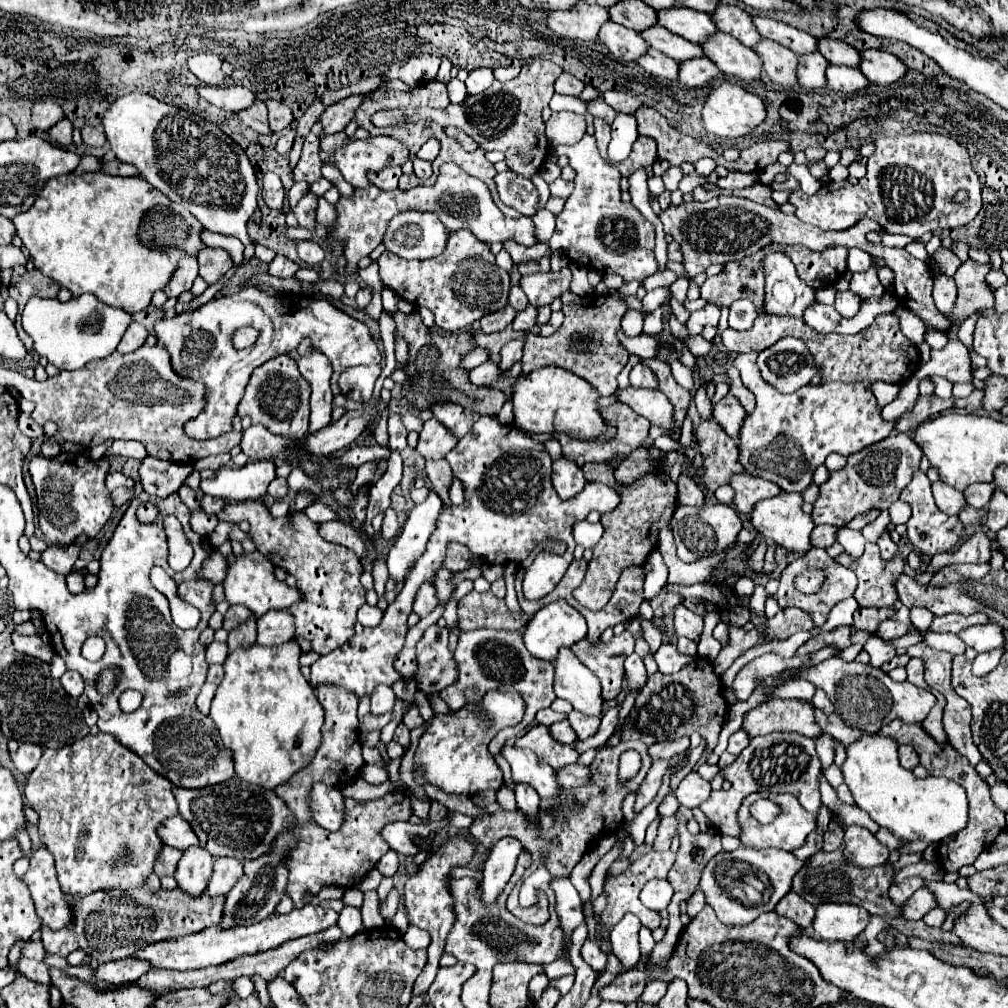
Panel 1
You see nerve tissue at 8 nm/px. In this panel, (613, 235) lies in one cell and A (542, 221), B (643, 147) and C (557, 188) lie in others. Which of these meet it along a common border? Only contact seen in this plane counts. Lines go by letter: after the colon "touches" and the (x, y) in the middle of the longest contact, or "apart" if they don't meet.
A: touches (553, 231)
B: touches (618, 170)
C: touches (572, 190)

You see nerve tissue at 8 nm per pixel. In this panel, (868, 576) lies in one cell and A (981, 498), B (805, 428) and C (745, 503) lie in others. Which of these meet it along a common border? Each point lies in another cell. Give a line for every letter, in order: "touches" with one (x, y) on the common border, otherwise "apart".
A: apart
B: apart
C: apart

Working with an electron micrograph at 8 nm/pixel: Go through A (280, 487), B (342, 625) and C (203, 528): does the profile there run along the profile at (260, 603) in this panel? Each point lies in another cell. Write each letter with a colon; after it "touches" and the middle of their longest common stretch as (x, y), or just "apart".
A: apart
B: touches (298, 602)
C: apart

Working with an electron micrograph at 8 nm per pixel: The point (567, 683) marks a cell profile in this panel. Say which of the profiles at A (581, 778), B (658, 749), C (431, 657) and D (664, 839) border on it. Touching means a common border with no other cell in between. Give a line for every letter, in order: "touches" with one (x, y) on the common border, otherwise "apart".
A: apart
B: apart
C: apart
D: apart

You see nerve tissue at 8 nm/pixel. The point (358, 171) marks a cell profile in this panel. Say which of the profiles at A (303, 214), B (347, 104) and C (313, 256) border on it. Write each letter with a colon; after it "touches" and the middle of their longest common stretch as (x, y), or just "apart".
A: apart
B: touches (333, 133)
C: apart

